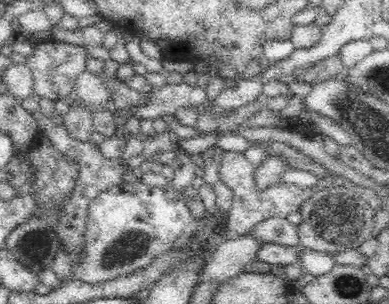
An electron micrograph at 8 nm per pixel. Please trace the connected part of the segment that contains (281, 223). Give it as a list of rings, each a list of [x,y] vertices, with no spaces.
[[[268,217],[256,223],[252,229],[248,229],[242,236],[256,237],[266,243],[298,246],[298,228],[284,217]]]

